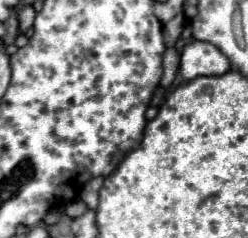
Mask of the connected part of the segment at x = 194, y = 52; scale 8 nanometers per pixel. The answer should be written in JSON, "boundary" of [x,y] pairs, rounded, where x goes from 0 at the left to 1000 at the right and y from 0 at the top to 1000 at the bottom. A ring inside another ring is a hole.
{"boundary":[[[770,168],[730,218],[730,319],[746,336],[778,336],[794,319],[907,311],[923,286],[923,244],[907,244],[907,227],[891,227],[891,210],[875,210],[875,193],[843,176]]]}

